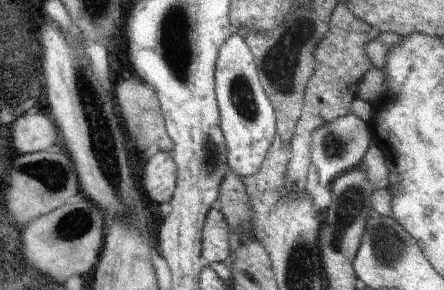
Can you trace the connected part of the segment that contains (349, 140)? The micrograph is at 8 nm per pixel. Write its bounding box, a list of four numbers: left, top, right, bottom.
[311,113,374,188]

